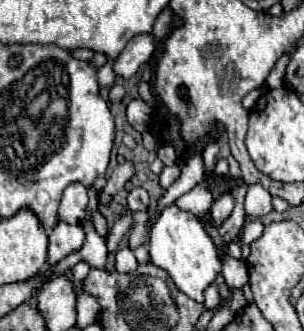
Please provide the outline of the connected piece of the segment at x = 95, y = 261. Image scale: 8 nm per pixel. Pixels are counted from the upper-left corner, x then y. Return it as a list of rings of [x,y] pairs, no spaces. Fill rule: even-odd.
[[[91,185],[89,187],[89,205],[87,205],[87,217],[83,219],[81,227],[85,231],[85,243],[81,249],[73,251],[71,255],[67,255],[65,259],[59,261],[55,275],[61,275],[65,273],[67,269],[73,269],[73,265],[77,265],[79,261],[87,261],[91,267],[99,267],[103,269],[105,267],[105,261],[107,261],[107,245],[105,245],[105,239],[95,231],[93,227],[93,213],[99,209],[99,201],[97,201],[97,191],[95,187]]]

